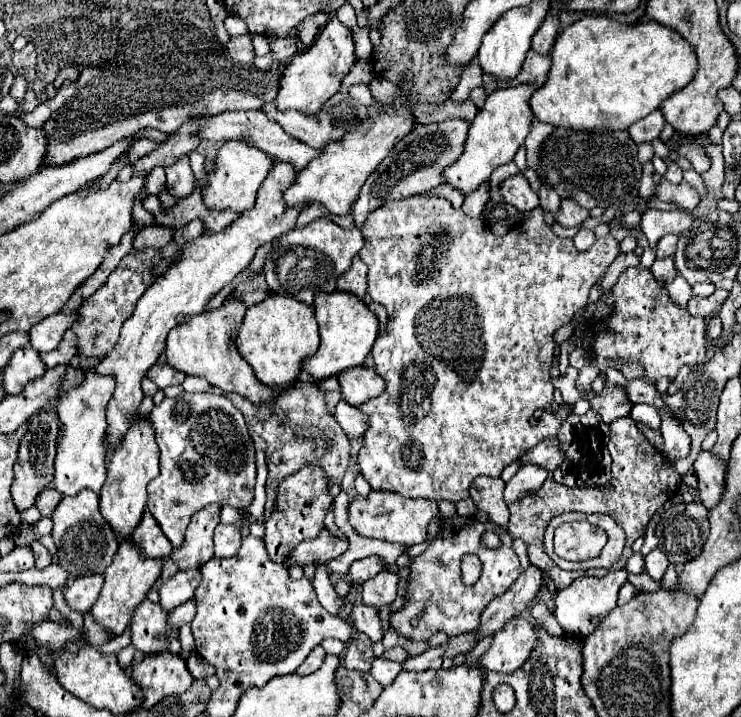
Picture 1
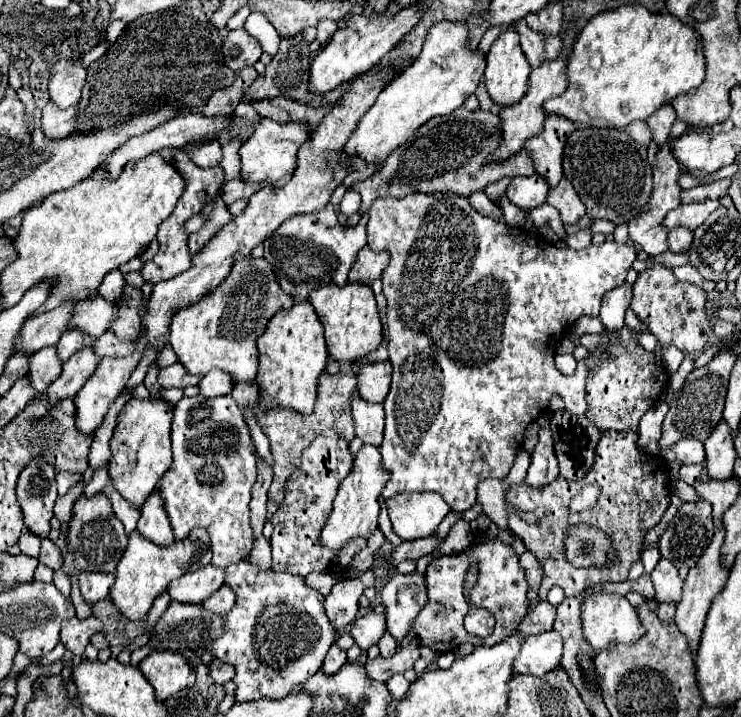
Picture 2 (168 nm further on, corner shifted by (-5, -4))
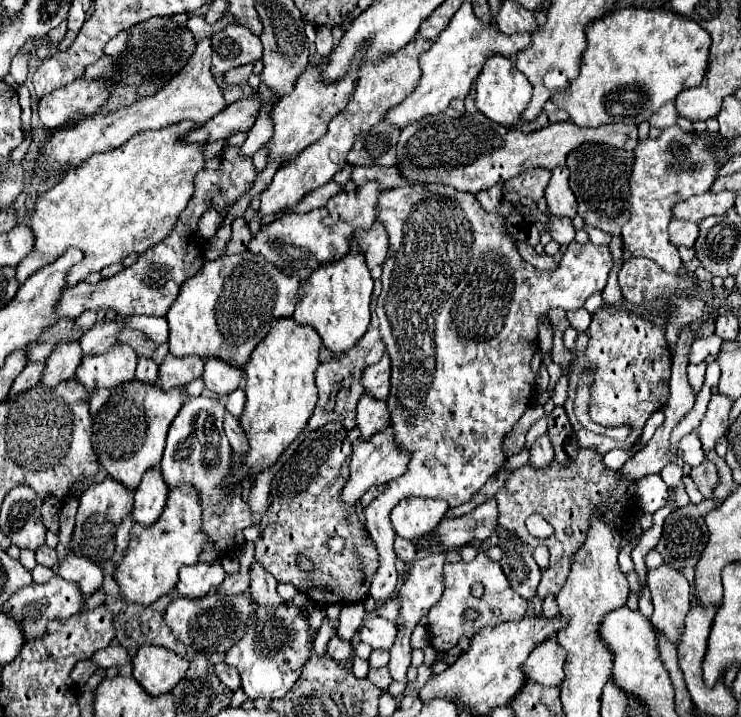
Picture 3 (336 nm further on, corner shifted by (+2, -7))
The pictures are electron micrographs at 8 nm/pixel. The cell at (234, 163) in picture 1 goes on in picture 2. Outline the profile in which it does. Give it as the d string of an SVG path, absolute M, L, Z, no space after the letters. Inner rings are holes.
M260 120L260 126L254 134L242 144L242 178L244 182L268 182L270 186L284 186L292 172L296 170L296 156L298 148L310 138L310 124L304 120L296 122L276 122L276 120Z

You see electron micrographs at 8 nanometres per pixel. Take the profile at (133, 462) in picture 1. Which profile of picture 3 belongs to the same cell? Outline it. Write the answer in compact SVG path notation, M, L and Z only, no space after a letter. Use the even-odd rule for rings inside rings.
M139 381L123 383L111 393L109 401L93 419L95 453L111 479L117 479L131 491L137 489L145 471L161 463L169 423L175 419L185 399L187 395L183 389L161 391L157 385L145 385Z

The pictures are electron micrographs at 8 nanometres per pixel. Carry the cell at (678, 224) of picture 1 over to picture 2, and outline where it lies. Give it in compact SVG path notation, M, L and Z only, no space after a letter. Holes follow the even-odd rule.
M708 200L708 202L696 202L696 204L682 204L668 212L664 224L668 228L674 226L686 226L690 230L698 228L716 208L720 206L720 200Z

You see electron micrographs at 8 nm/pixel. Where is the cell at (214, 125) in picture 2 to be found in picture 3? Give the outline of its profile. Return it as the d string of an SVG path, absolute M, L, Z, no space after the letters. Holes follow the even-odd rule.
M241 99L225 107L219 115L209 119L207 123L191 129L185 133L185 143L215 143L231 137L237 131L247 133L259 113L261 99Z

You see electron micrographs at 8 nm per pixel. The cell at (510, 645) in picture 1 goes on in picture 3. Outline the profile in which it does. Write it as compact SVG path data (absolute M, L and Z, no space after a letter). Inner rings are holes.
M547 639L531 651L527 661L523 663L523 675L525 679L531 679L545 687L561 685L561 679L565 677L563 663L565 663L565 651L561 651L555 639Z

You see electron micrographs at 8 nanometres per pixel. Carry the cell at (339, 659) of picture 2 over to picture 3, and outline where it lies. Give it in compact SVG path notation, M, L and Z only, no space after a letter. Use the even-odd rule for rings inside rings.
M333 637L333 639L329 641L329 645L327 645L327 655L333 657L333 659L337 659L337 661L345 661L345 659L349 659L351 653L353 653L351 643L341 641L339 637Z

